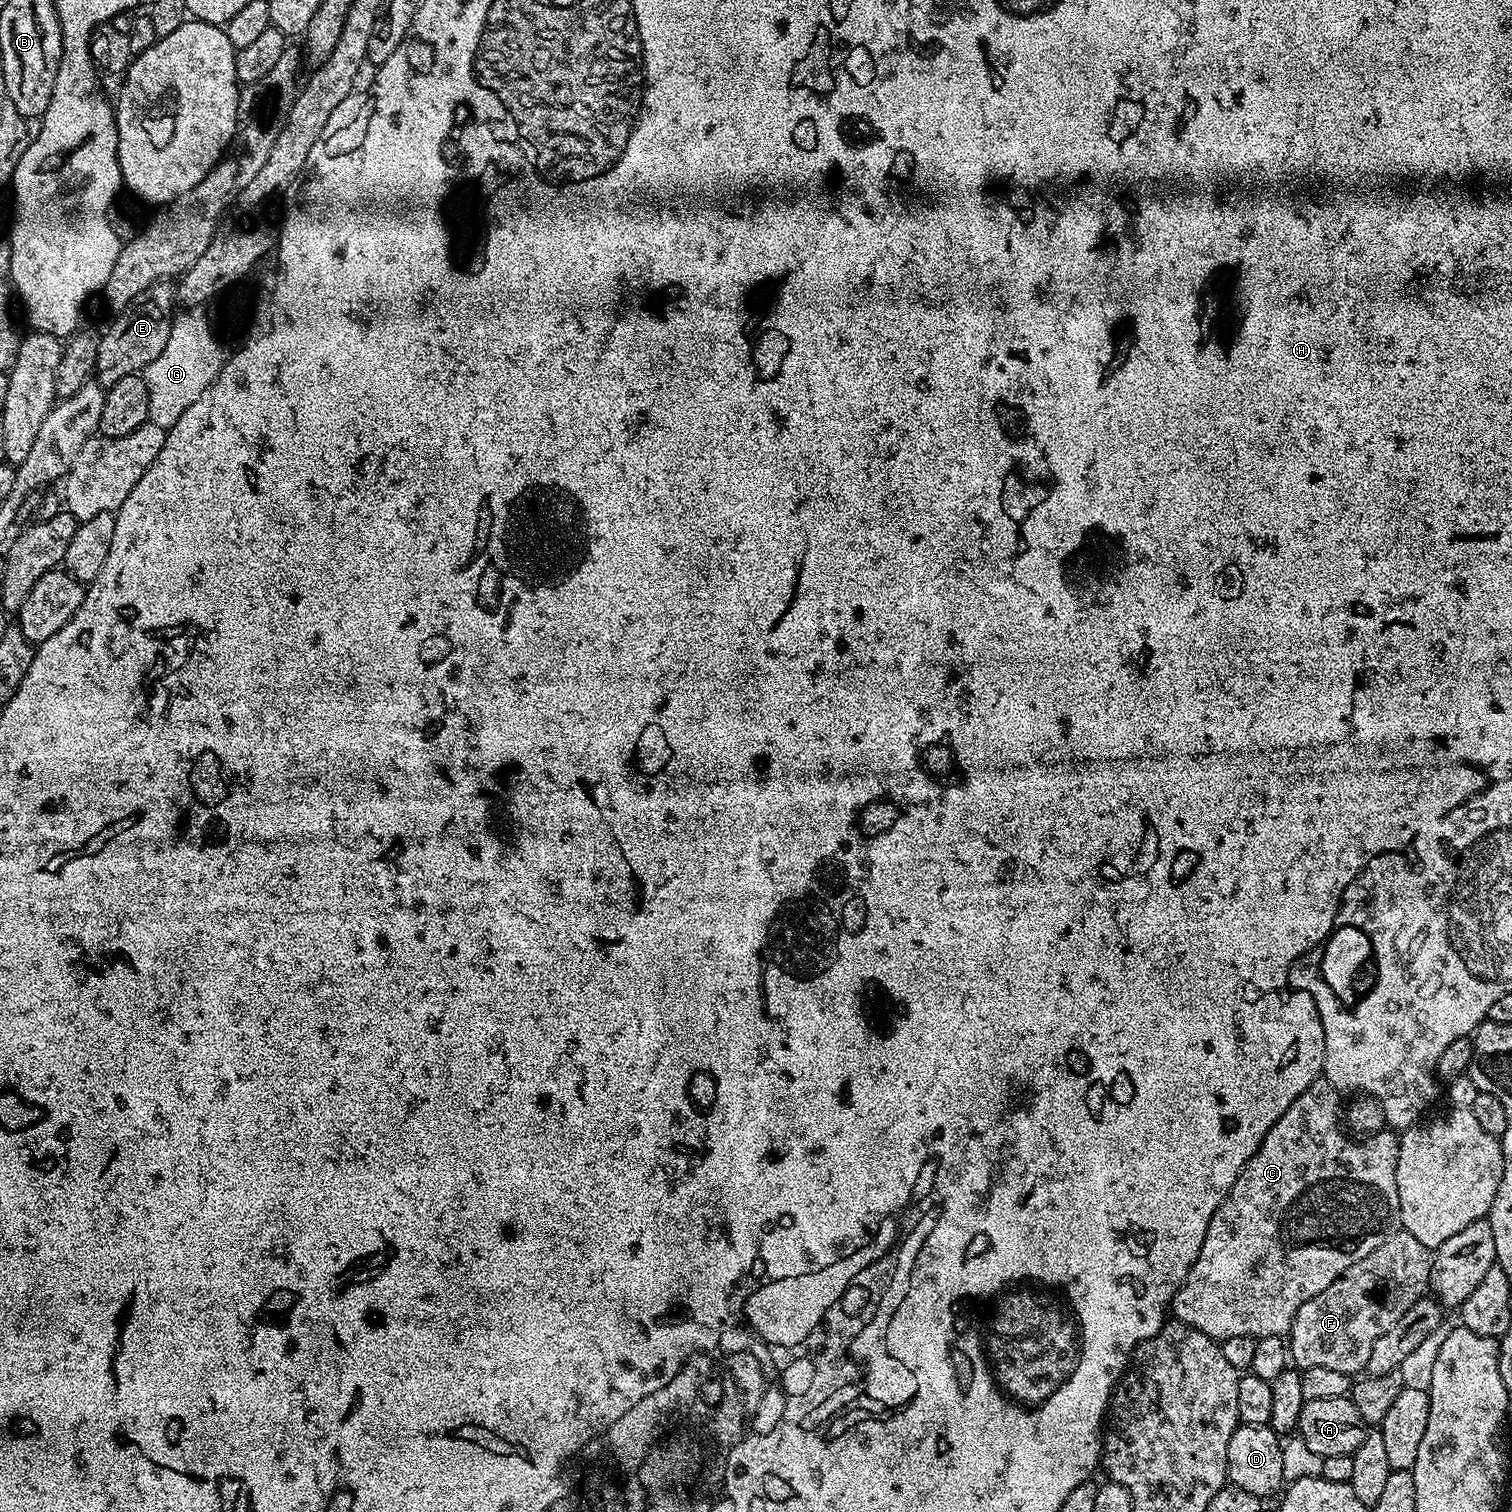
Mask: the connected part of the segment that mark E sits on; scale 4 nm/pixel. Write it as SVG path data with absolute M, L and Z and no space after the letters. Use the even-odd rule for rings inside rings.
M159 280L154 286L142 290L126 307L119 309L108 324L108 329L99 333L97 360L94 376L101 385L107 386L126 378L143 373L144 369L162 354L166 338L170 338L170 326L174 309L178 304L178 288L175 283ZM173 307L173 308L172 308Z

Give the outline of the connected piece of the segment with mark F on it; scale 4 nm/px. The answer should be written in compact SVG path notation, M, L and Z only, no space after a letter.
M1397 1230L1378 1250L1354 1262L1322 1294L1310 1298L1299 1310L1290 1333L1290 1360L1297 1369L1323 1366L1352 1376L1365 1371L1374 1342L1429 1291L1433 1249L1422 1246L1418 1238Z

